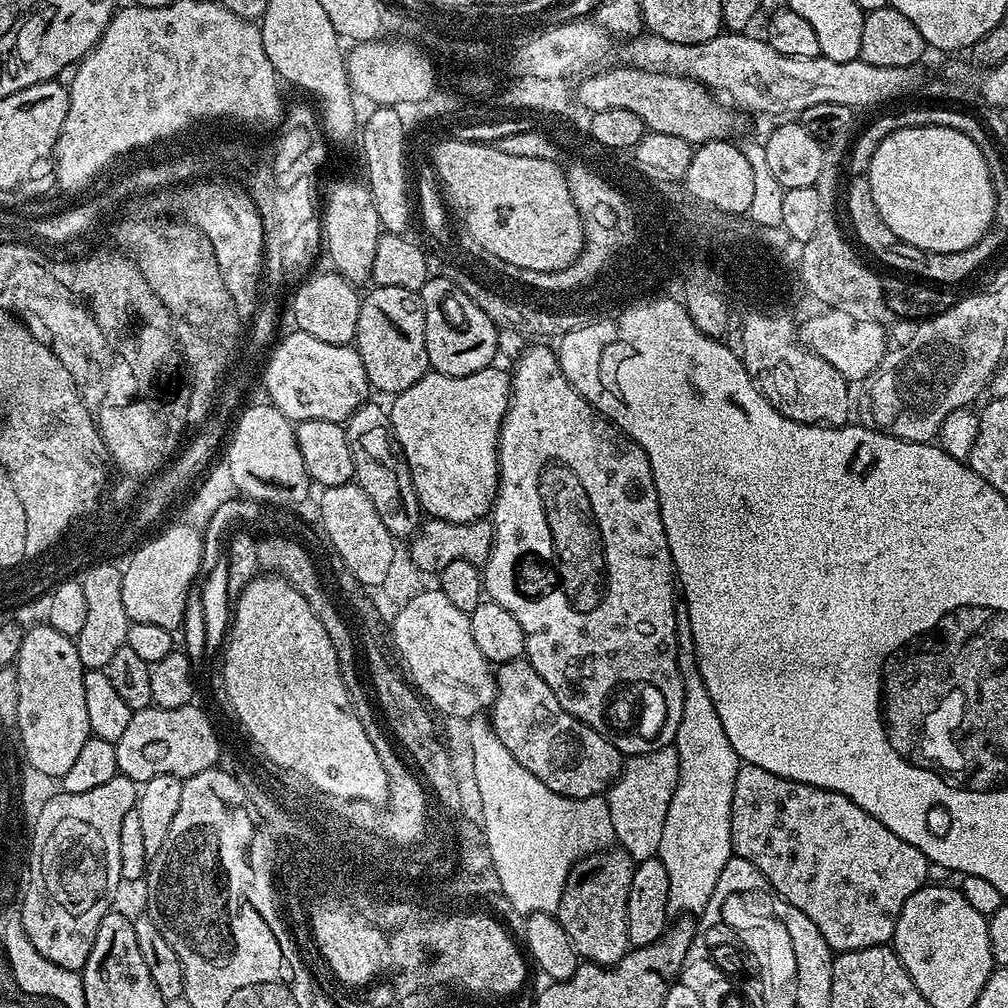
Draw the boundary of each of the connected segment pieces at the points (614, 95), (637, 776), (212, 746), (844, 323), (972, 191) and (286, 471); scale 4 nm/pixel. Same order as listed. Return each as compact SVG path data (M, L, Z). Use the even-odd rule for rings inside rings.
M625 67L610 68L597 76L586 77L576 90L574 88L575 99L580 99L581 106L588 108L589 113L598 110L631 110L638 114L638 118L642 118L647 131L675 134L677 138L686 138L686 142L693 146L711 140L726 140L733 135L732 127L736 124L732 117L733 109L728 106L723 108L724 104L714 98L703 84L674 73Z
M669 746L628 756L619 779L608 789L605 800L617 843L633 861L651 860L659 853L666 812L677 782L678 756L675 747Z
M192 703L172 708L153 706L133 712L122 738L115 742L119 775L128 776L142 786L150 778L162 774L184 779L215 767L218 761L216 736L210 730L204 716L192 710Z
M825 307L824 312L816 312L798 328L798 339L804 347L810 349L818 358L826 358L838 374L849 382L863 382L866 377L882 362L884 353L889 351L888 336L885 325L870 322L862 318L854 318L854 314L846 314L846 310Z
M918 126L917 128L903 128L890 134L890 138L886 138L882 142L882 146L878 146L878 150L874 150L872 161L869 162L866 169L866 175L870 182L872 204L878 206L878 214L882 218L882 222L886 222L886 226L890 226L890 230L894 230L894 234L898 234L898 238L902 238L902 242L906 242L910 246L918 246L927 252L961 252L967 248L974 248L976 243L988 233L992 221L996 219L996 190L992 186L992 175L988 172L986 153L978 150L978 146L974 146L974 142L970 142L970 138L966 138L966 134L953 128Z
M271 403L256 404L253 408L245 407L239 413L240 421L231 429L232 440L227 441L226 448L232 452L232 461L226 464L226 471L232 475L232 480L236 483L235 491L243 494L247 499L259 501L261 505L268 504L290 504L286 506L296 506L308 496L310 481L308 471L302 462L302 450L298 450L296 441L296 430L293 421L287 420L277 408Z

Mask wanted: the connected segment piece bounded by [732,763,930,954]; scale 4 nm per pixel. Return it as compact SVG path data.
M741 763L738 778L734 778L732 851L761 872L767 887L772 887L779 899L802 910L836 954L887 945L906 898L925 887L930 869L922 850L898 838L850 798L745 763Z

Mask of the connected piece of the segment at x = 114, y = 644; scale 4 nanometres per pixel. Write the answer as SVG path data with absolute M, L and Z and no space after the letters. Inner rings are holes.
M96 564L89 570L85 576L82 576L80 585L86 594L86 622L82 626L82 634L78 634L74 639L78 658L86 670L104 670L107 669L110 658L121 648L123 644L128 643L129 618L126 614L126 605L122 603L122 578L121 569L115 568L112 564Z

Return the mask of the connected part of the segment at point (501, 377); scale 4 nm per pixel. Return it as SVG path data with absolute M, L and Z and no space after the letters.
M489 366L465 376L447 376L430 370L390 404L392 435L410 466L410 478L421 509L431 519L469 524L485 519L491 513L496 488L500 484L500 464L496 453L500 449L500 423L512 399L509 373L496 367Z

